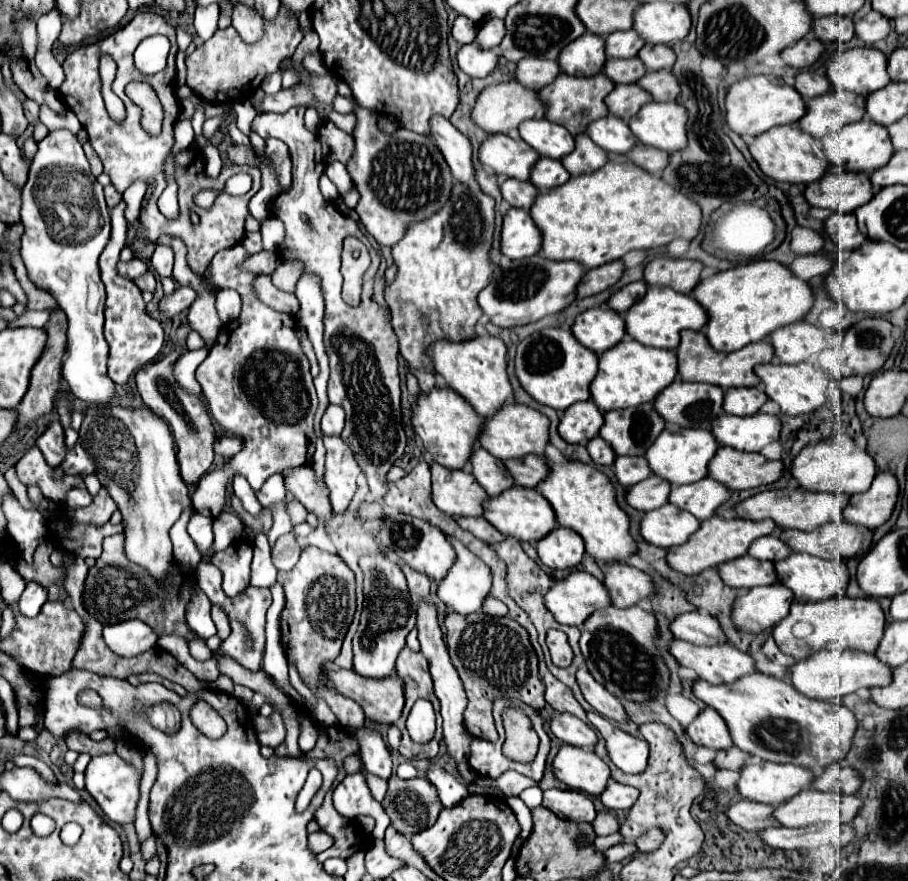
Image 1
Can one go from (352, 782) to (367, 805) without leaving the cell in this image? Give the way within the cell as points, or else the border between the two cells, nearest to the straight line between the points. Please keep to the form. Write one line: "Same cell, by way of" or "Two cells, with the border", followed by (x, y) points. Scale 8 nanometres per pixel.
Same cell, by way of (365, 798)

